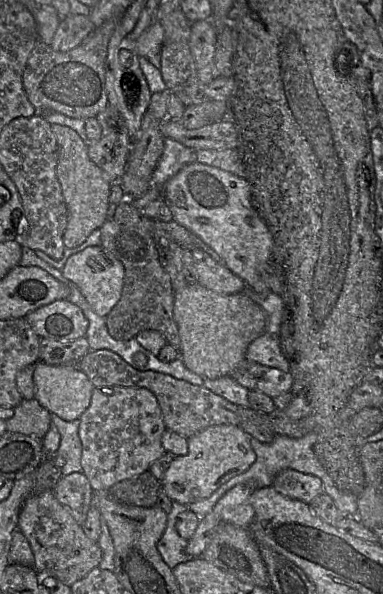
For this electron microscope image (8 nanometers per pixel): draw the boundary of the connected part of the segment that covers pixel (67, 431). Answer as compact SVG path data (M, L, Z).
M51 414L51 423L60 435L60 445L50 459L61 468L63 477L72 473L82 473L82 445L78 434L79 420L66 422Z

